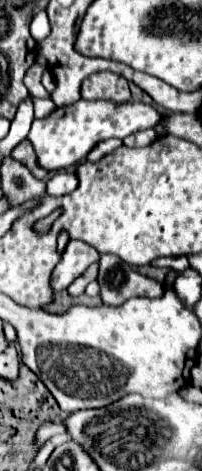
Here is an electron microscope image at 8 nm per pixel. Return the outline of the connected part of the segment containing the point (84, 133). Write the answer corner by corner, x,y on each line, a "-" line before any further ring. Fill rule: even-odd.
79,100
71,106
55,108
49,116
41,120
33,120
29,142
37,154
37,162
43,170
63,170
73,164
77,164
81,158
87,156
87,152
101,140
107,138
125,138
133,132
141,132
147,128
153,128
161,120
161,114
143,102
125,102
115,104
107,100

